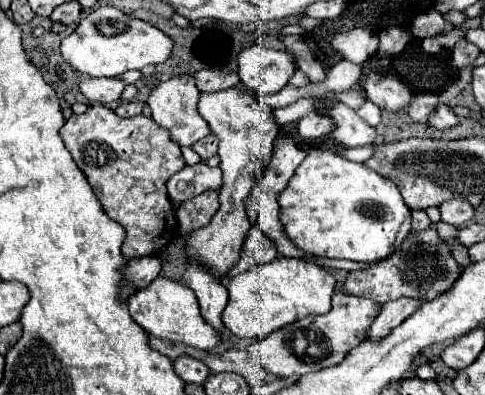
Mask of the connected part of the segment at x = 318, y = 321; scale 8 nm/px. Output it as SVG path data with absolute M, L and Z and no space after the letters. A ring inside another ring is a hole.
M338 286L332 296L332 310L322 316L308 316L302 320L296 320L270 336L256 340L248 346L248 354L252 362L266 372L278 376L278 378L290 378L290 376L302 376L308 372L318 372L322 368L328 368L332 364L338 364L344 360L346 352L354 348L356 344L364 342L368 336L368 330L376 316L380 314L382 304L376 304L374 300L366 300L360 296L352 296L342 292Z

